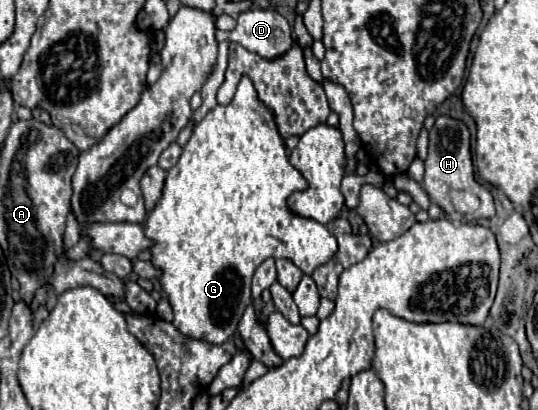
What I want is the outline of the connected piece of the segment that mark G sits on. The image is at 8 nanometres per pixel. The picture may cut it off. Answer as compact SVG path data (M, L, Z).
M244 75L234 99L228 105L208 111L194 129L178 163L168 171L162 199L150 211L146 223L146 237L154 241L152 263L162 269L160 281L168 293L174 309L174 325L180 333L214 345L228 341L236 333L244 309L252 303L252 273L268 257L290 259L306 275L312 275L316 267L334 257L338 245L332 233L322 223L288 209L288 197L304 189L308 189L308 181L292 167L274 113L258 99L250 77Z

